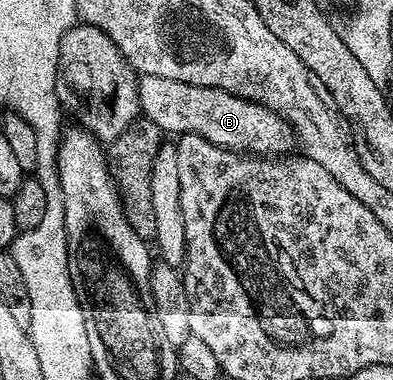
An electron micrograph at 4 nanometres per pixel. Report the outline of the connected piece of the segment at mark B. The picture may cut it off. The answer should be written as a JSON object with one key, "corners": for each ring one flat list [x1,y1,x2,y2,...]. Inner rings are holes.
{"corners":[[140,75,139,80,138,97,143,118,154,121,161,132,173,131,176,137,185,133,201,135,214,145,241,153,288,153,293,150,294,132,288,122,260,103,217,87,170,81,170,77]]}

